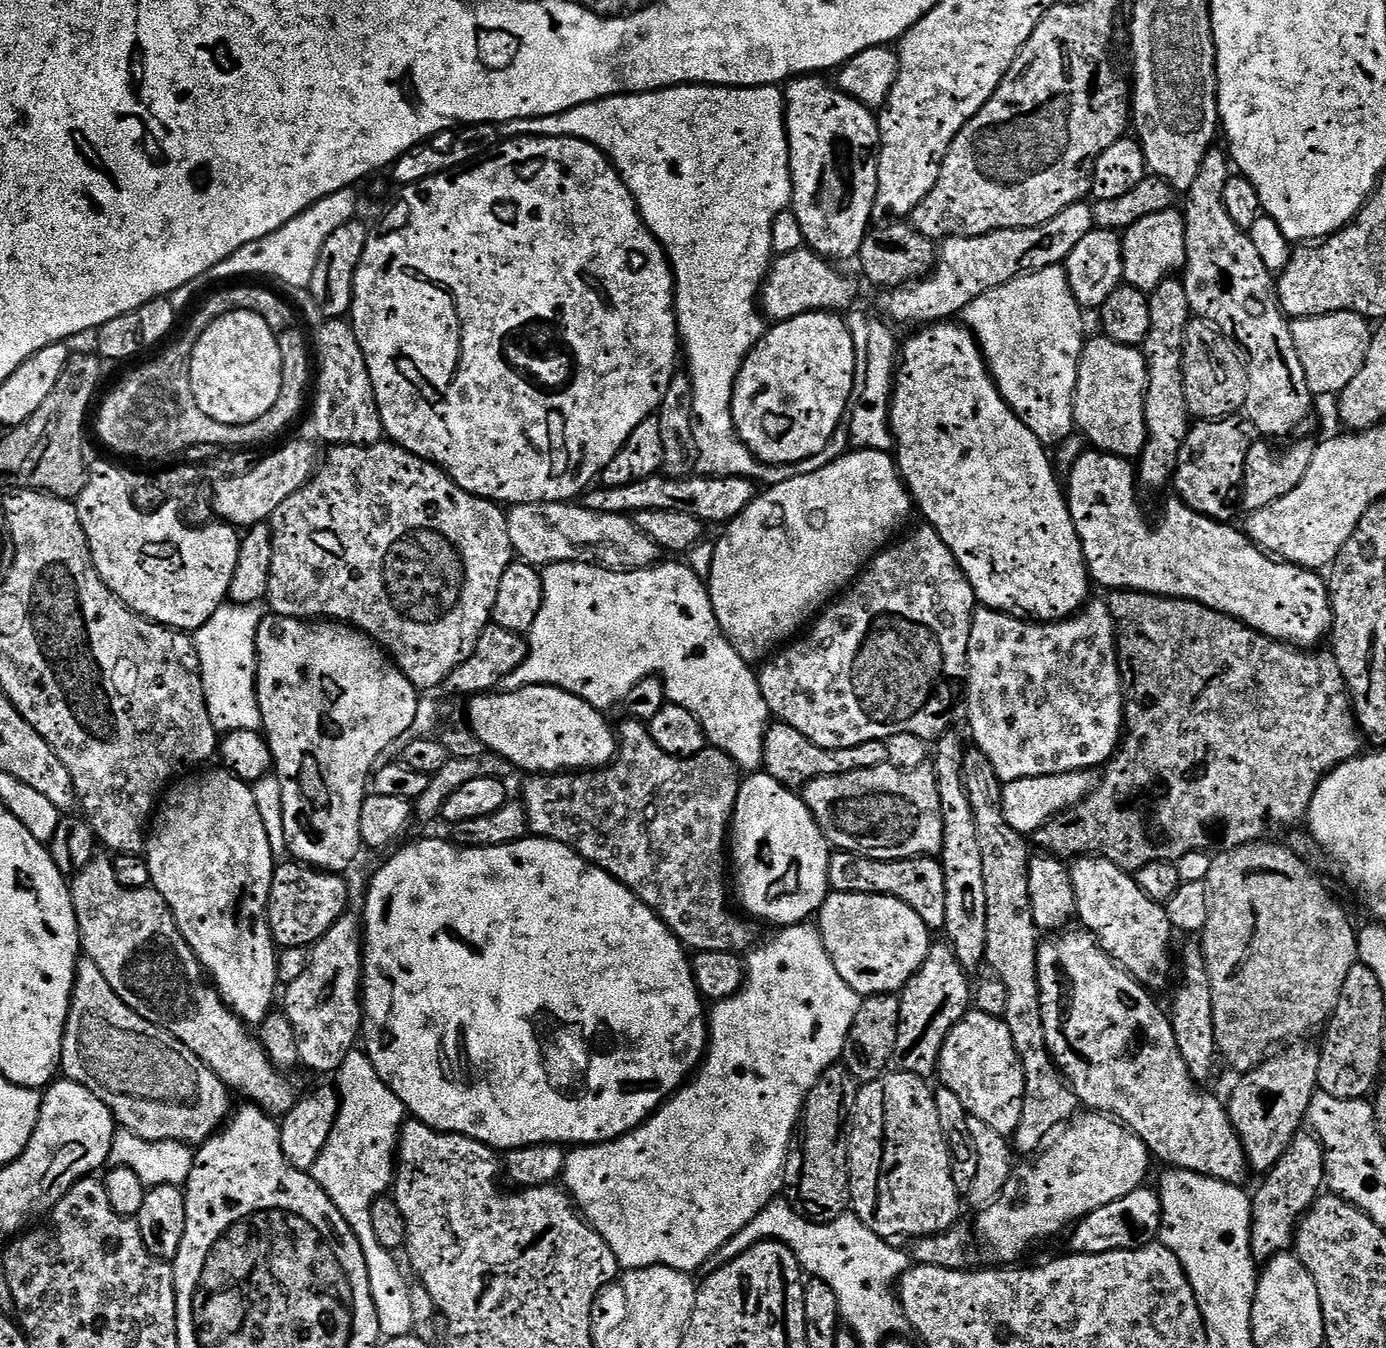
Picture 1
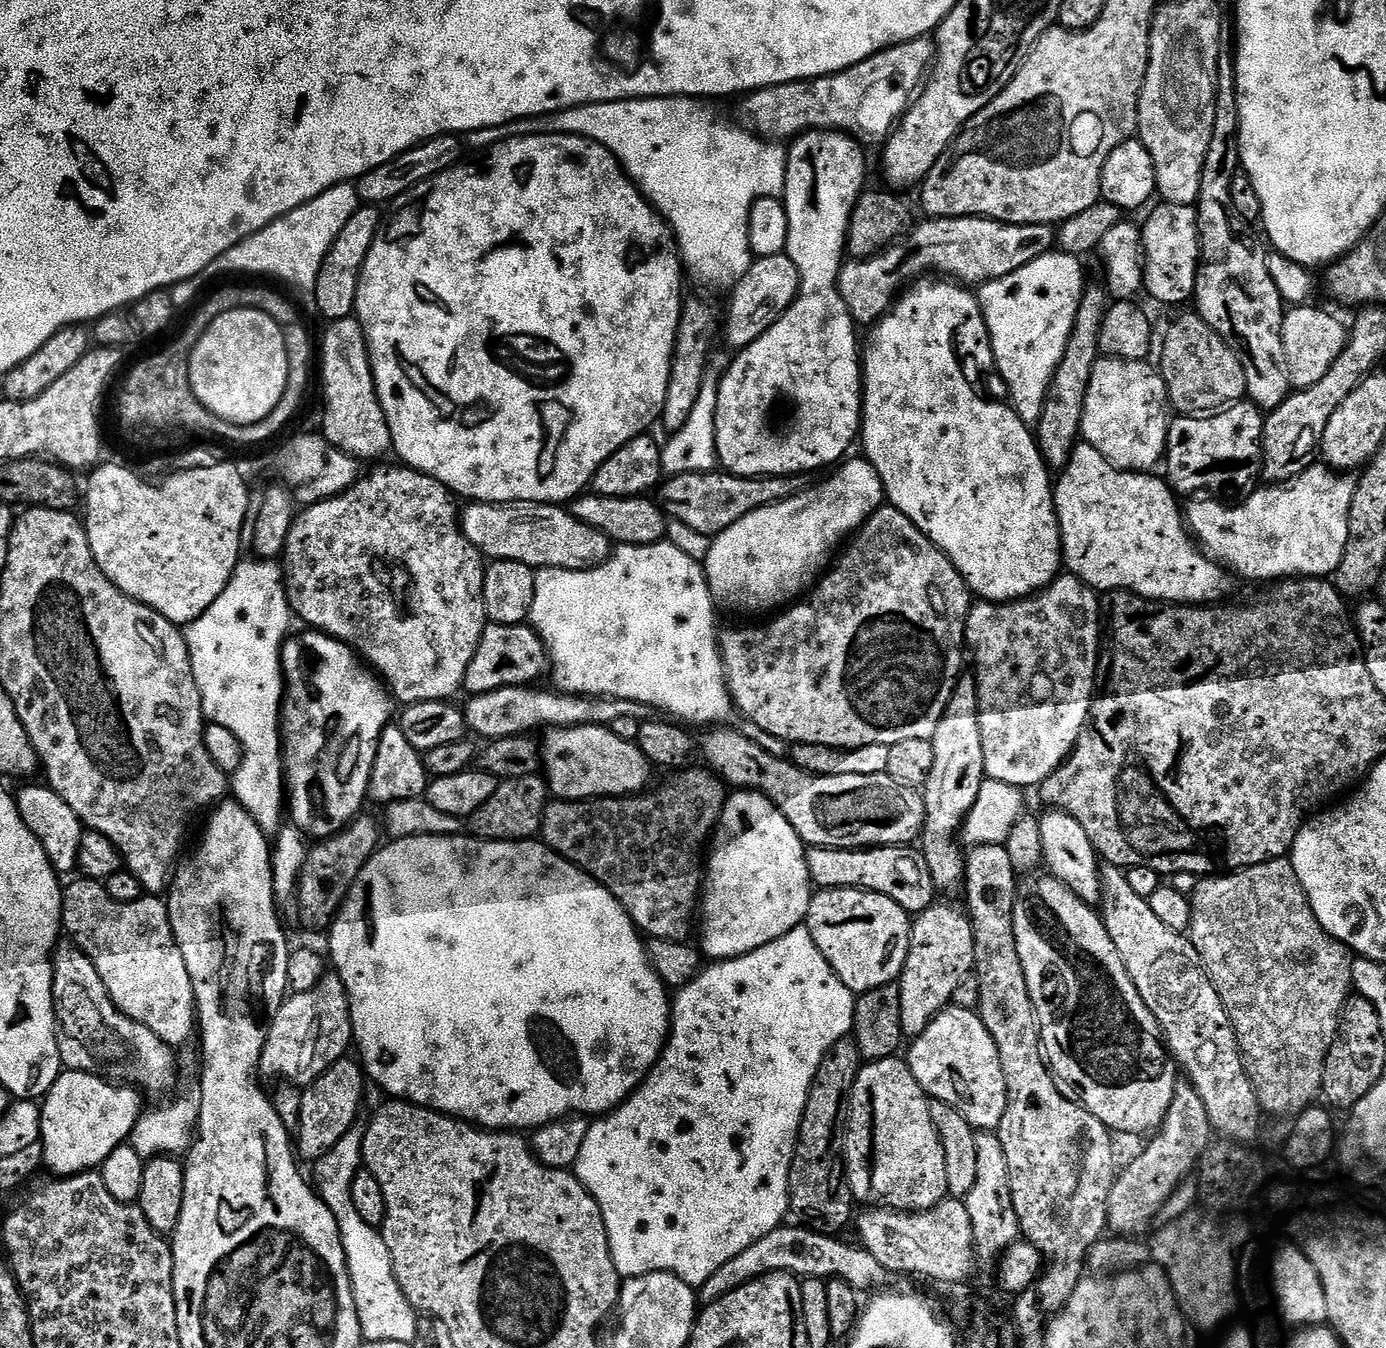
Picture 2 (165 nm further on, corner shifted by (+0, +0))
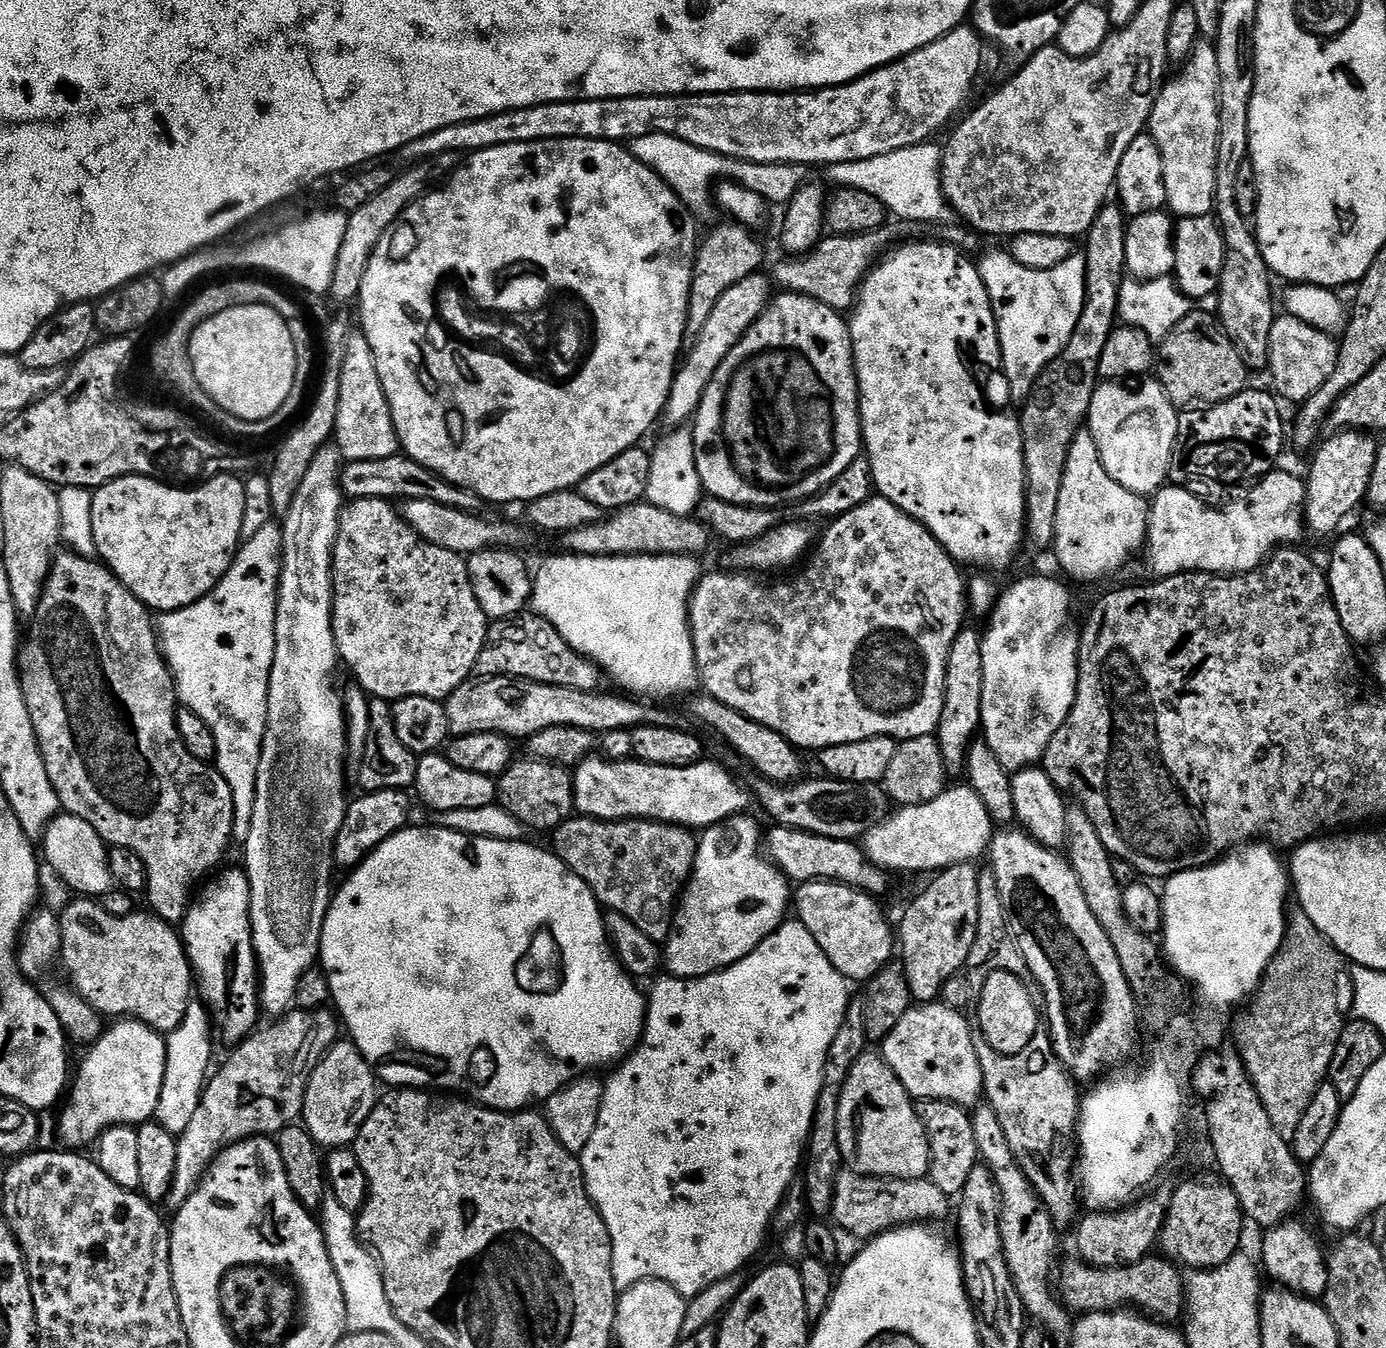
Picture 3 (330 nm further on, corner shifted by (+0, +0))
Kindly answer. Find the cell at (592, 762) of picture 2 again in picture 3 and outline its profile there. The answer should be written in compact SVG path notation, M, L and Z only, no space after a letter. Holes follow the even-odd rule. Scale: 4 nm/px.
M593 754L576 765L572 777L575 811L582 816L592 816L595 820L660 820L664 824L678 824L682 828L703 830L712 824L729 820L749 811L750 792L743 788L720 764L711 764L708 758L699 764L685 768L674 766L654 766L635 758L628 760L603 760Z

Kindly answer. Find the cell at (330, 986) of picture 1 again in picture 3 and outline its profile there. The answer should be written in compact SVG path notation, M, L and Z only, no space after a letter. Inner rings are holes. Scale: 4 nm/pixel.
M327 1007L315 1011L289 1011L283 1018L272 1022L269 1028L253 1031L247 1040L240 1041L229 1051L232 1053L221 1066L220 1073L217 1076L215 1073L205 1083L198 1110L194 1110L190 1124L176 1141L178 1158L167 1198L169 1205L186 1203L209 1164L229 1144L249 1140L252 1136L275 1137L289 1124L301 1119L304 1087L308 1085L310 1074L337 1043L339 1032L342 1032L337 1017L328 1011Z

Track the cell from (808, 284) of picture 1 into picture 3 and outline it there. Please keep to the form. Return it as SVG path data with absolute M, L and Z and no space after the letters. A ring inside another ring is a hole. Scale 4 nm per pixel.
M757 274L742 278L742 282L730 286L730 290L726 290L722 298L718 298L718 306L714 306L706 326L702 326L702 334L695 337L693 344L696 345L687 349L682 363L677 367L676 377L672 379L672 389L664 407L663 423L672 424L668 426L684 426L695 417L702 402L702 394L706 394L706 386L714 378L718 366L722 366L726 354L734 350L734 346L747 334L750 326L754 326L754 322L768 309L773 296L774 288L769 277Z

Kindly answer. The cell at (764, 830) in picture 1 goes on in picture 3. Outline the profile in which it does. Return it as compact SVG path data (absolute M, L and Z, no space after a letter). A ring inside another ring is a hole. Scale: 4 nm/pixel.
M741 814L732 816L729 820L723 820L717 824L712 824L709 828L703 829L699 833L698 843L696 845L696 861L692 867L692 875L684 891L676 905L676 911L672 914L672 929L667 940L662 944L662 964L666 969L667 975L678 980L697 980L700 976L709 976L715 972L720 972L723 968L729 968L731 964L737 964L742 958L746 958L746 954L753 952L770 934L774 934L785 923L786 917L790 912L790 881L771 859L762 855L762 832L760 836L760 828L751 820L751 815Z

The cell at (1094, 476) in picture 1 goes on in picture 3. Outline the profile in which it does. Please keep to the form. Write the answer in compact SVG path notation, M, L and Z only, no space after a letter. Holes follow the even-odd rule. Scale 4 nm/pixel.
M1081 430L1072 439L1066 472L1062 474L1062 491L1058 493L1054 549L1063 575L1088 584L1114 575L1139 548L1141 551L1145 547L1149 507L1145 497L1126 490L1126 486L1118 486L1106 474L1094 438L1087 430Z

